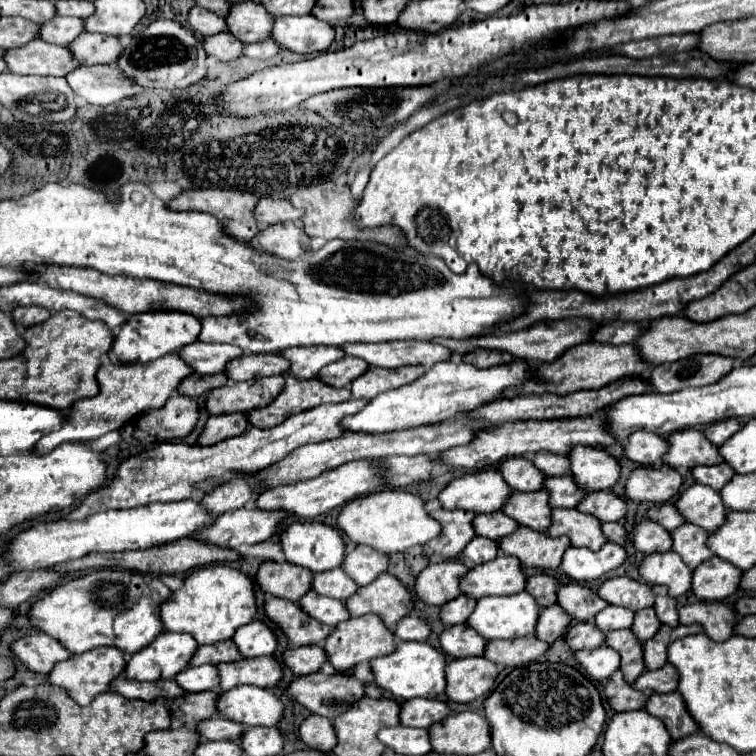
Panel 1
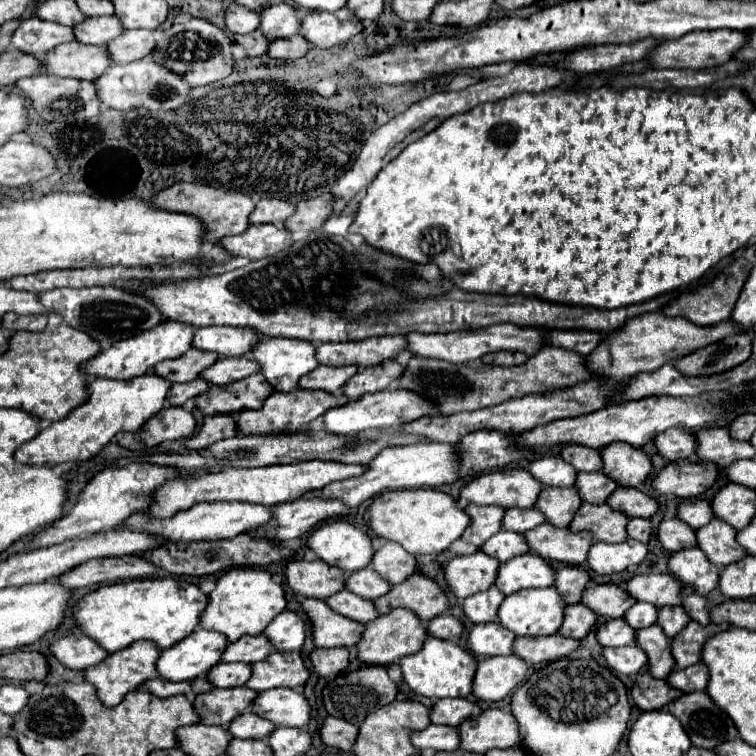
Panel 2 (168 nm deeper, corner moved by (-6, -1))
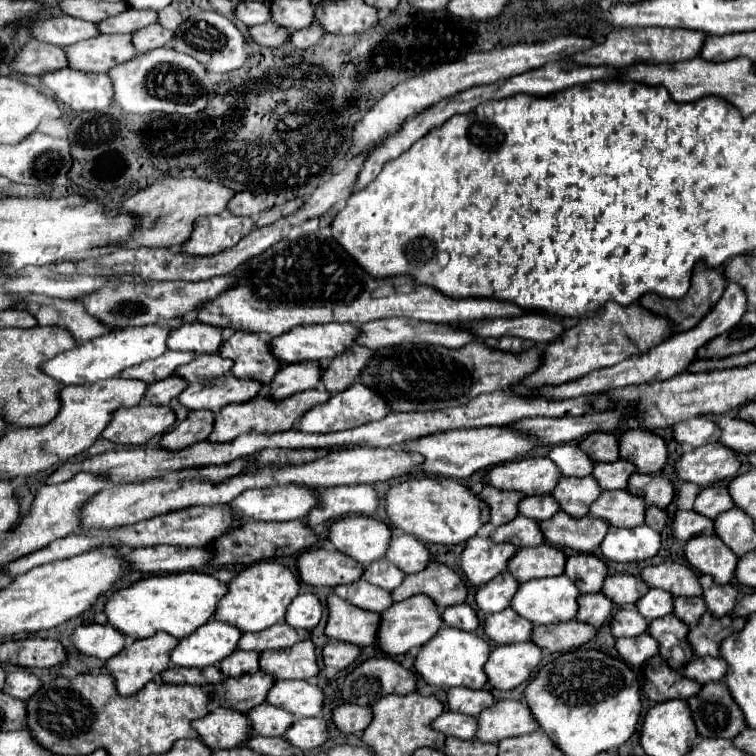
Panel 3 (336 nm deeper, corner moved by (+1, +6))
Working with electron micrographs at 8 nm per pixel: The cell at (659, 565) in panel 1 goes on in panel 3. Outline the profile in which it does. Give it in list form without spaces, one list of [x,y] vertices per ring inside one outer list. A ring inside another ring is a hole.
[[[697,536],[685,546],[687,562],[701,574],[711,574],[717,584],[731,584],[737,568],[737,554],[717,536]]]

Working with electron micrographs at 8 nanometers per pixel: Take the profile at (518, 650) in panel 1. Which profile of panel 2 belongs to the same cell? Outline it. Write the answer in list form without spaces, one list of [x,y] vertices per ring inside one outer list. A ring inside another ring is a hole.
[[[558,633],[546,635],[546,637],[516,637],[514,655],[526,661],[528,665],[532,665],[532,663],[556,661],[560,657],[566,657],[576,647],[578,647],[578,641],[564,639]]]

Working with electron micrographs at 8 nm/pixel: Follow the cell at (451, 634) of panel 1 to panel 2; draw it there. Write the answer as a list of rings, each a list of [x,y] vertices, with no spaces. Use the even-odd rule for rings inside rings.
[[[482,623],[474,625],[468,631],[468,651],[472,655],[480,657],[492,657],[492,655],[512,655],[512,641],[514,637],[510,631],[504,631],[500,623]]]

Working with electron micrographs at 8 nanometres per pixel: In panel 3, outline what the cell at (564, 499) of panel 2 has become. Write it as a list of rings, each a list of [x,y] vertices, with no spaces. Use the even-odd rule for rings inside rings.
[[[593,476],[585,478],[561,478],[561,484],[551,492],[553,498],[561,504],[561,510],[573,518],[583,518],[589,514],[593,500],[601,496],[601,486]]]

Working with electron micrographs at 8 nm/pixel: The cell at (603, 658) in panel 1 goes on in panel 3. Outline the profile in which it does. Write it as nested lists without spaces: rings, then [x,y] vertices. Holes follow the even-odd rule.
[[[649,634],[629,638],[629,640],[619,638],[615,648],[629,666],[641,666],[643,662],[647,662],[649,658],[659,654],[659,642]]]

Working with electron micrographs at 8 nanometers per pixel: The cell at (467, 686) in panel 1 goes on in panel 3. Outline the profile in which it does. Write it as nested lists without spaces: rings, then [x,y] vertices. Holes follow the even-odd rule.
[[[533,642],[497,646],[485,664],[489,684],[497,690],[513,690],[529,680],[541,656],[543,650]]]

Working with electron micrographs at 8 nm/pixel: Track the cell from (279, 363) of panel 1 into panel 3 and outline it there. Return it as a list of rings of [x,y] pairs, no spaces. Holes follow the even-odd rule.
[[[209,354],[209,356],[195,356],[195,360],[191,360],[189,364],[177,368],[175,374],[187,382],[201,382],[229,374],[229,370],[231,370],[229,360],[223,360],[219,354]]]

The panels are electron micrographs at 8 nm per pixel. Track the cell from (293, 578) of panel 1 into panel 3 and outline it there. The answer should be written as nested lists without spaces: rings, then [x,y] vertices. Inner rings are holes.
[[[327,548],[305,550],[299,560],[299,576],[311,586],[339,586],[361,578],[365,568],[353,558]]]

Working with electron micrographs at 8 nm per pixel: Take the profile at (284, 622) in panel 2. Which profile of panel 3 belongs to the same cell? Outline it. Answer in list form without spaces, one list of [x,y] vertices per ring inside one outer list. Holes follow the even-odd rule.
[[[299,594],[285,616],[285,622],[295,628],[315,628],[323,616],[323,604],[315,594]]]

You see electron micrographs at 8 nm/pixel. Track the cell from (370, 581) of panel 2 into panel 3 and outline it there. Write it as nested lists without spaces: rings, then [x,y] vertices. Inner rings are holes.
[[[381,558],[381,560],[375,560],[373,564],[369,564],[365,568],[365,574],[363,574],[363,580],[379,586],[379,588],[385,588],[385,590],[395,590],[403,580],[405,580],[405,572],[399,570],[391,560],[387,558]]]

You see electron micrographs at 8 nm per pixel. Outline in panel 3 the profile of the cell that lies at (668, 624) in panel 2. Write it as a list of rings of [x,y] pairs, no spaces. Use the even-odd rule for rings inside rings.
[[[701,596],[697,598],[675,598],[675,610],[673,614],[679,616],[681,620],[685,620],[685,624],[689,624],[691,628],[697,626],[697,622],[701,620],[701,616],[707,612],[707,604]]]

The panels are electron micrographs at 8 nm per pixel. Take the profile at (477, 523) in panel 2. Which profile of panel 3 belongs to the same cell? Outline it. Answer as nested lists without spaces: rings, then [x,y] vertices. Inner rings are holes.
[[[485,486],[483,492],[479,494],[489,506],[491,506],[491,524],[501,526],[513,520],[517,512],[517,504],[525,498],[523,492],[515,490],[497,490],[493,486]]]

